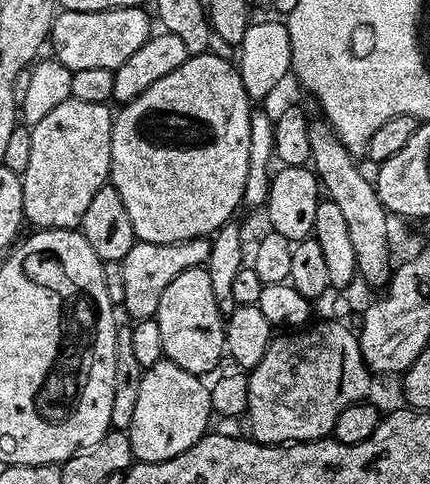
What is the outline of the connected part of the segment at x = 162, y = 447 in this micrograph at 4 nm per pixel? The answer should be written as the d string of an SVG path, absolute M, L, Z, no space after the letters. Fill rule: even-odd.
M166 360L146 367L141 388L137 392L133 424L127 429L131 441L131 453L140 462L164 462L173 456L181 456L181 452L193 448L193 444L197 444L199 439L208 433L207 421L210 418L213 418L211 391L208 383L200 375L185 372L185 368Z

